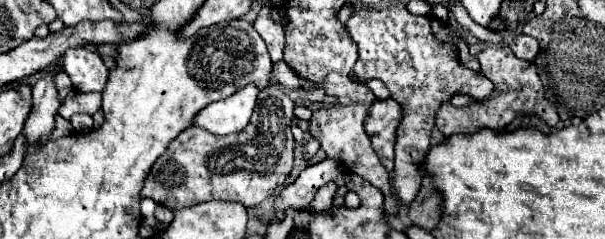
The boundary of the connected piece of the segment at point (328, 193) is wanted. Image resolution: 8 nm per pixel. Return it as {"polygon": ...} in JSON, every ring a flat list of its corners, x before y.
{"polygon":[[327,183,325,187,321,187,321,189,317,191,313,203,307,207,307,211,315,211,315,213,327,211,327,209,331,207,331,203,333,203,335,191,337,191,337,185,335,185,335,183]]}

